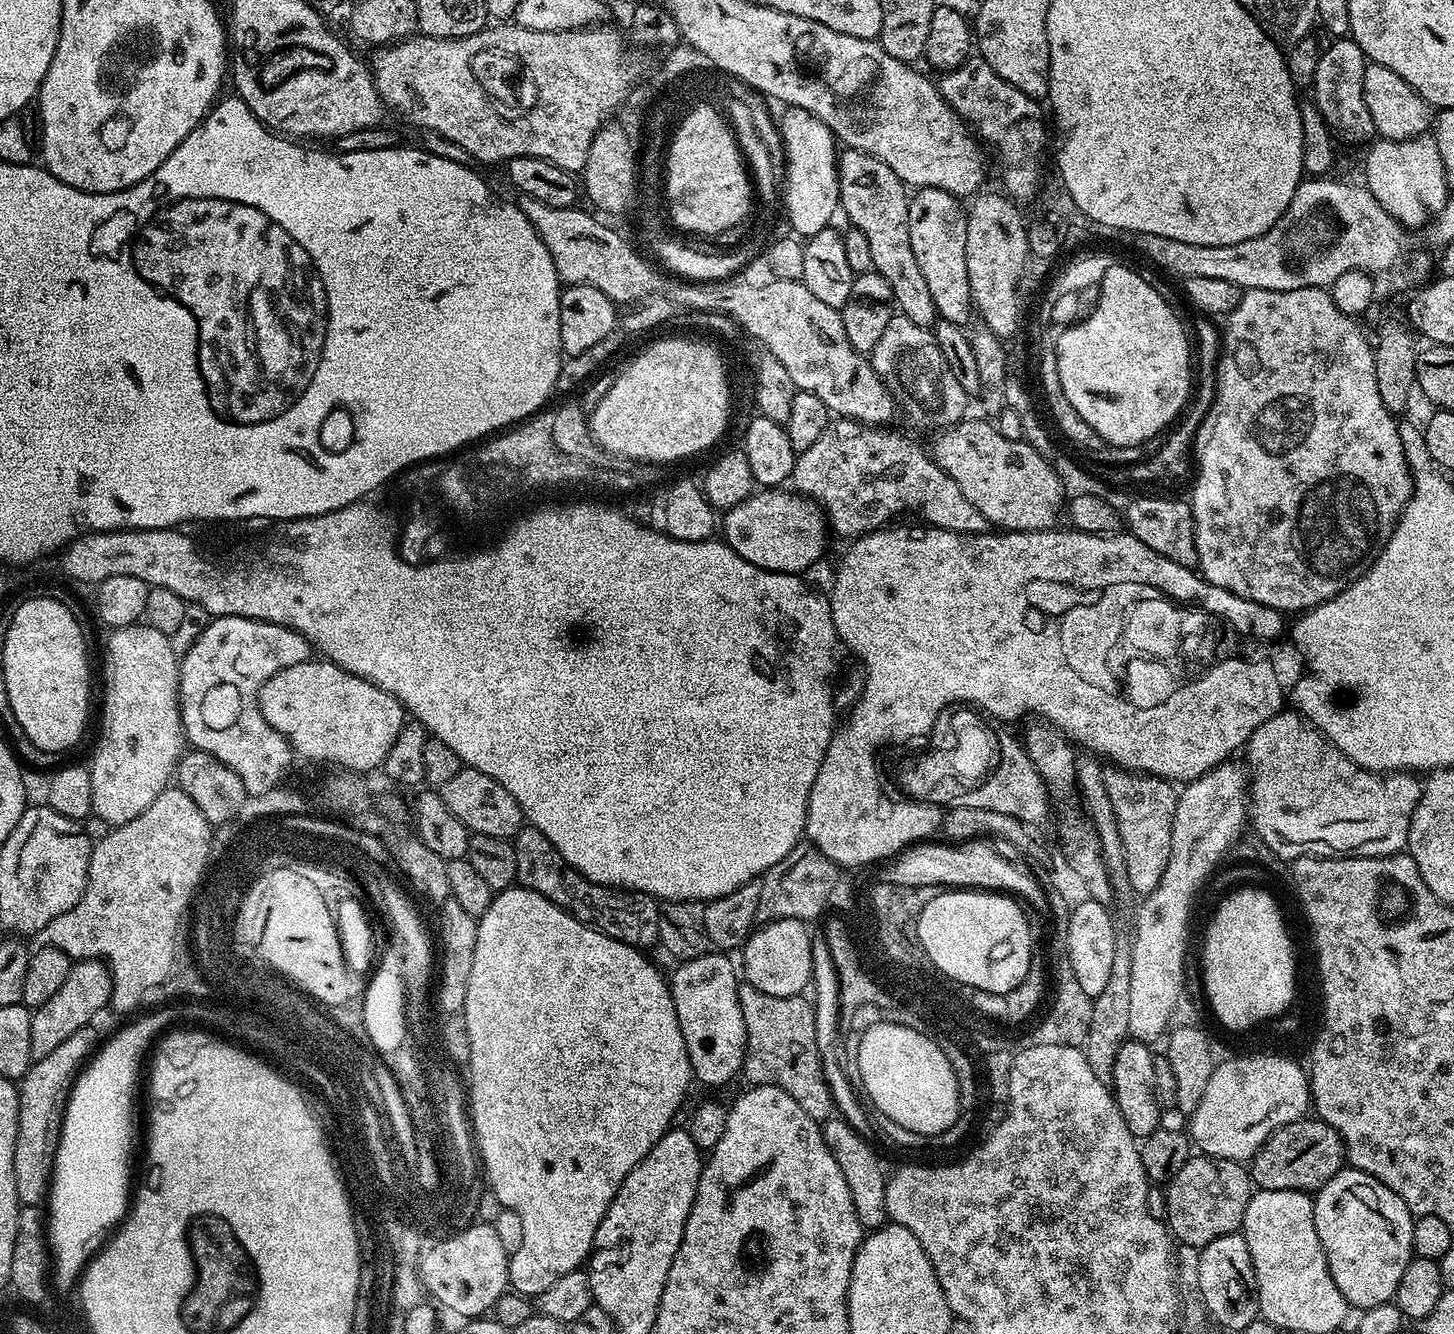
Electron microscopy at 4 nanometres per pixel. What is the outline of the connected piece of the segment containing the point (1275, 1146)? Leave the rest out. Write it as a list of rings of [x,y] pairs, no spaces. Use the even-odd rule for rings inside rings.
[[[1305,1118],[1282,1126],[1272,1135],[1250,1161],[1252,1183],[1257,1189],[1298,1190],[1315,1194],[1346,1164],[1343,1138],[1325,1120]]]

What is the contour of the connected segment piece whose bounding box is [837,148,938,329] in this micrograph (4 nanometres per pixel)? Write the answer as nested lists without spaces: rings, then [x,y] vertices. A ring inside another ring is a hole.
[[[843,149],[837,164],[841,211],[845,212],[851,227],[865,234],[872,268],[890,283],[897,311],[918,326],[933,327],[938,319],[937,308],[911,249],[907,185],[881,159],[856,149]]]

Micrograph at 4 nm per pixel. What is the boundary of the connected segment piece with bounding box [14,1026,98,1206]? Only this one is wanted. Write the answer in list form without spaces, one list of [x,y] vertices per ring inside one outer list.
[[[89,1026],[82,1030],[74,1030],[74,1034],[70,1034],[70,1038],[66,1038],[66,1042],[61,1042],[60,1045],[54,1050],[50,1050],[50,1054],[46,1054],[46,1058],[35,1061],[32,1069],[25,1074],[24,1079],[19,1081],[18,1087],[20,1089],[20,1109],[18,1110],[18,1138],[16,1139],[16,1145],[14,1146],[14,1186],[18,1190],[18,1198],[21,1205],[24,1206],[40,1206],[45,1203],[46,1197],[50,1192],[50,1185],[52,1183],[52,1174],[56,1166],[56,1152],[60,1148],[60,1129],[62,1127],[62,1120],[64,1109],[68,1106],[68,1100],[72,1097],[72,1085],[75,1084],[77,1076],[80,1075],[82,1069],[87,1065],[90,1057],[97,1051],[98,1040],[96,1044],[96,1032],[95,1027]]]

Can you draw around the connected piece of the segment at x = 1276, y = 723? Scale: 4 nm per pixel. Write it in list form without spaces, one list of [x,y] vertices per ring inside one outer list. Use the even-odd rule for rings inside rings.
[[[1281,710],[1274,718],[1262,722],[1258,730],[1254,730],[1248,739],[1248,768],[1250,773],[1250,828],[1260,837],[1266,846],[1281,861],[1291,862],[1300,856],[1327,856],[1339,858],[1341,856],[1395,856],[1405,851],[1408,842],[1408,831],[1414,810],[1420,801],[1421,781],[1415,775],[1406,772],[1390,772],[1383,776],[1378,772],[1368,772],[1358,767],[1353,760],[1348,760],[1334,745],[1324,739],[1324,735],[1317,728],[1312,727],[1303,716],[1292,710]]]

